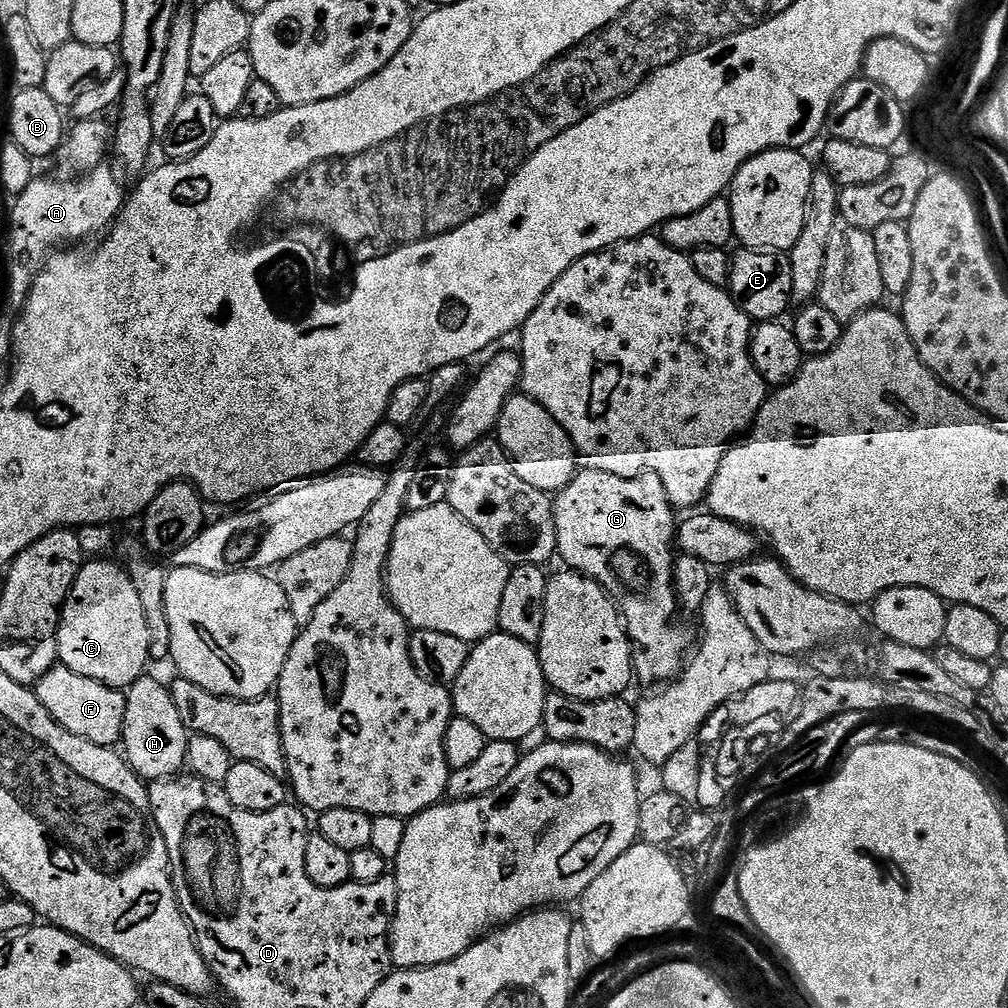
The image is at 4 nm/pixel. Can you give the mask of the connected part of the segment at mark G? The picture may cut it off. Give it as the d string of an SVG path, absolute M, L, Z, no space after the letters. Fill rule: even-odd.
M596 467L600 468L577 471L572 481L555 493L556 551L571 571L601 584L616 604L632 642L635 679L664 686L683 672L694 648L691 630L676 620L674 545L678 516L655 474L622 476L607 467Z

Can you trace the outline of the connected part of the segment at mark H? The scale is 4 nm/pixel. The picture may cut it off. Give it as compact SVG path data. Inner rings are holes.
M145 674L126 690L126 718L122 737L126 763L137 777L147 782L159 782L175 777L188 759L190 728L182 722L178 706L174 706L169 685ZM128 755L128 756L127 756Z

